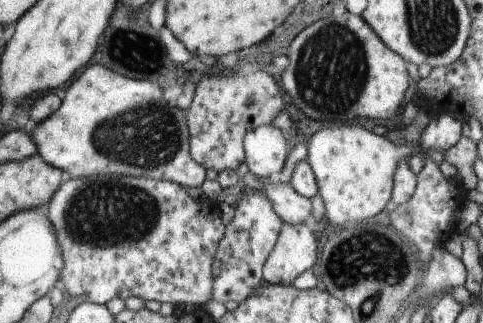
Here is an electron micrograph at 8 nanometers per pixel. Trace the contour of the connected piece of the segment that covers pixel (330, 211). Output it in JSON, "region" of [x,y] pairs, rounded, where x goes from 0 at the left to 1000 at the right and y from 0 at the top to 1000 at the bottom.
{"region":[[[739,378],[671,387],[640,421],[634,455],[634,489],[669,619],[671,666],[685,700],[708,706],[764,684],[793,659],[795,632],[810,616],[824,498],[847,480],[847,452],[818,452],[799,424],[758,402]]]}

